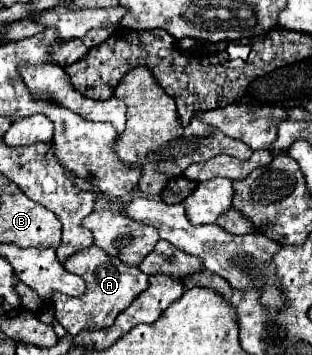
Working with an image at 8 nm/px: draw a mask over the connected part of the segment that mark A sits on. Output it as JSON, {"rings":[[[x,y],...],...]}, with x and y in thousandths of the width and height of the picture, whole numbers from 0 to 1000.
{"rings":[[[288,693],[276,704],[256,704],[250,715],[224,721],[205,738],[205,755],[231,772],[250,772],[276,794],[276,823],[256,839],[224,839],[212,828],[173,828],[173,873],[179,901],[212,924],[218,941],[244,946],[256,930],[327,930],[346,924],[372,890],[423,856],[423,845],[474,811],[474,777],[429,749],[404,749],[378,727],[346,721],[327,699]]]}

